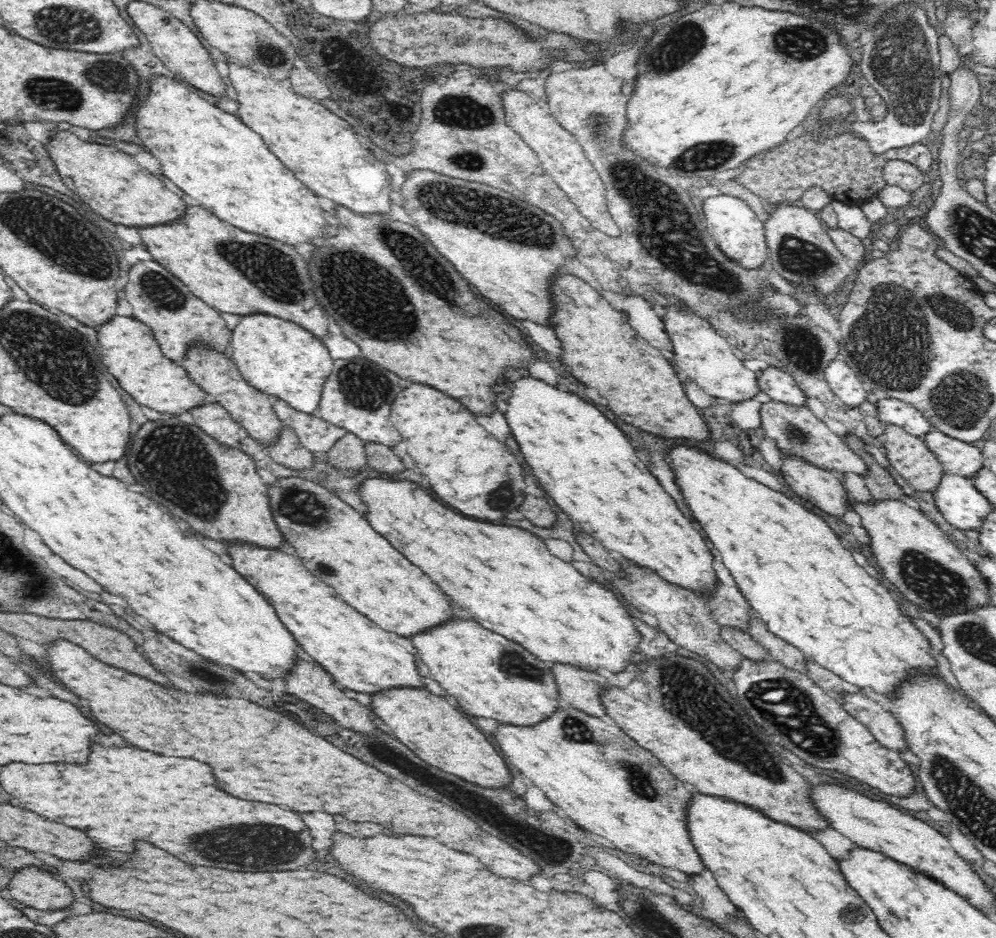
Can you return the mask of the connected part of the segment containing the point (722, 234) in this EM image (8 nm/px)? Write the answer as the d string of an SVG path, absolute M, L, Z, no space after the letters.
M725 195L712 196L703 200L704 218L708 234L722 249L726 256L734 259L746 268L758 268L769 256L767 242L765 241L765 228L763 221L754 213L754 210L743 199Z

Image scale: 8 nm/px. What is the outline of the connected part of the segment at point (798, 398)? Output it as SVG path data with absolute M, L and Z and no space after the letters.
M768 368L762 372L756 372L762 392L768 394L771 400L789 404L792 406L806 406L807 393L798 386L795 378L786 371L776 368Z

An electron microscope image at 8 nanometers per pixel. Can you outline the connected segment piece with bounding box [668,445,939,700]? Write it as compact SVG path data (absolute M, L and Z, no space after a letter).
M672 446L670 458L678 472L678 484L714 546L722 552L726 568L738 582L738 588L758 618L781 640L799 648L809 659L827 668L858 688L894 698L898 690L916 676L938 678L938 662L932 656L930 640L906 619L890 590L863 565L853 548L840 540L818 515L800 505L796 498L771 490L746 477L730 463L710 458L698 448Z

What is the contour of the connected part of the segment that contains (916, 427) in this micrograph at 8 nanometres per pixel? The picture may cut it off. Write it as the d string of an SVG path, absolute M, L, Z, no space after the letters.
M886 398L876 405L879 411L878 417L882 422L903 428L912 436L923 438L928 435L928 432L936 430L920 409L916 409L907 402Z

